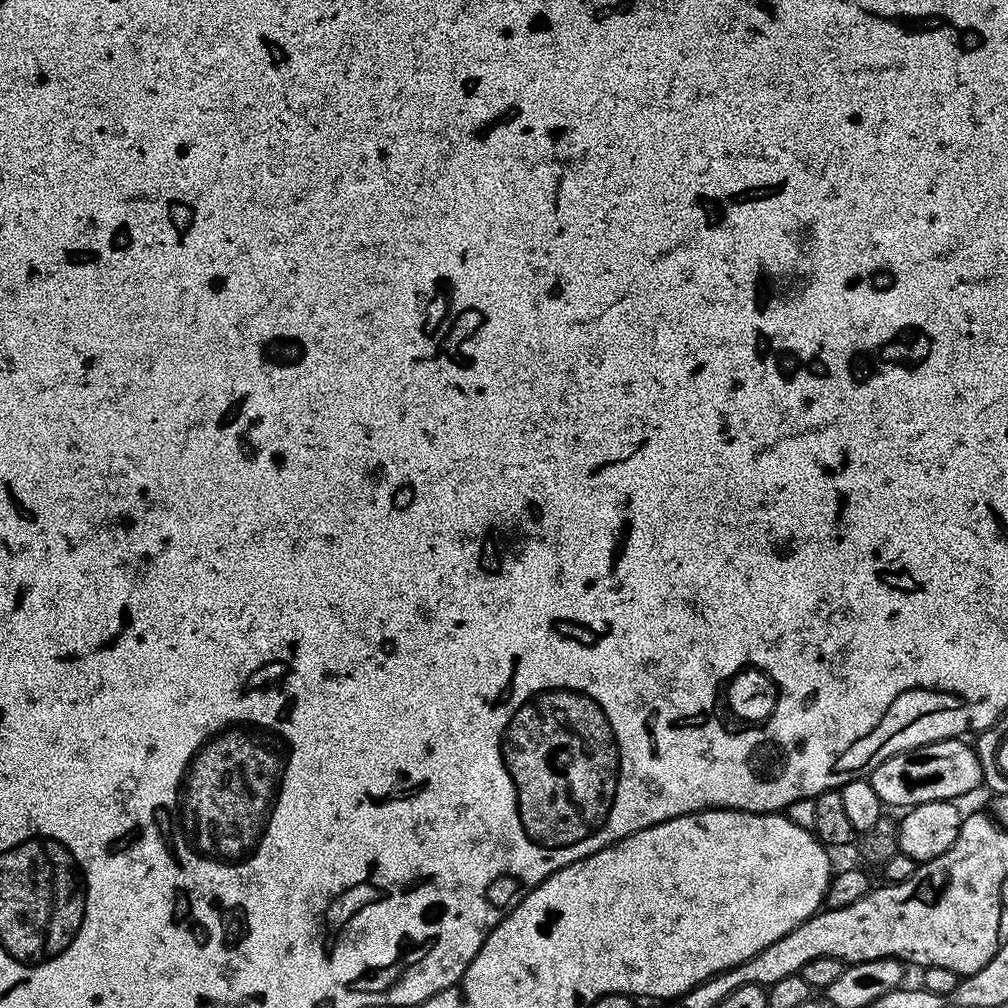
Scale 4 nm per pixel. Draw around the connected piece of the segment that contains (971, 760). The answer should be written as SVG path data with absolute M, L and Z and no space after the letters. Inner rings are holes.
M960 738L935 740L932 744L894 754L886 758L886 762L874 766L870 779L881 805L907 810L926 802L956 802L961 799L959 796L974 791L976 787L979 789L984 783L980 759L976 757L975 747L964 742Z

